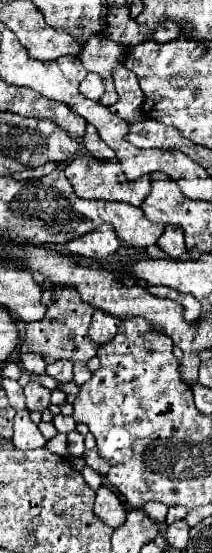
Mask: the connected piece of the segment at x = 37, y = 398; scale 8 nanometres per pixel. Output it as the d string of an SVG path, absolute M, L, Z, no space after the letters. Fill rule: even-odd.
M30 381L26 387L24 387L24 393L26 393L26 405L30 411L46 411L50 407L50 395L52 391L42 387L40 383L36 381Z

